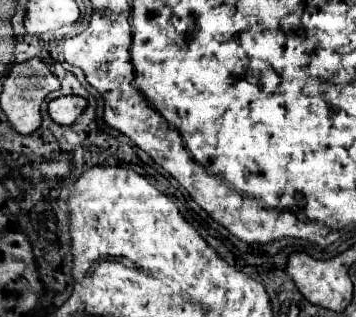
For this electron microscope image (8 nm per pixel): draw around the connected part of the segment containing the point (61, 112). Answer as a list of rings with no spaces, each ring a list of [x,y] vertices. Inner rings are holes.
[[[77,95],[59,97],[49,103],[49,115],[59,125],[71,125],[83,113],[85,105],[87,105],[87,101]]]

